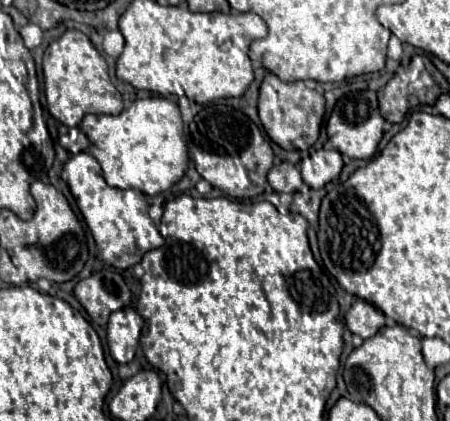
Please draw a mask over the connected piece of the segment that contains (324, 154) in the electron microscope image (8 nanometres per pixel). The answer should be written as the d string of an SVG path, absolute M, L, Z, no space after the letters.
M310 148L302 154L302 178L310 188L322 188L330 180L340 176L342 154L338 150Z

